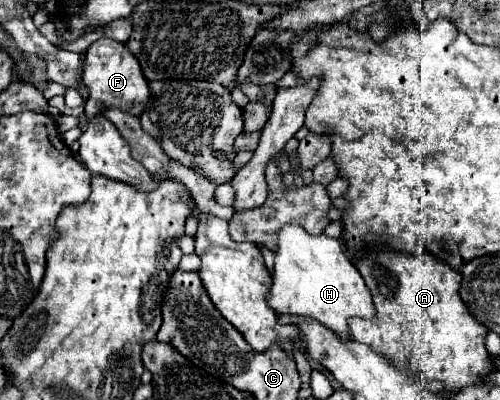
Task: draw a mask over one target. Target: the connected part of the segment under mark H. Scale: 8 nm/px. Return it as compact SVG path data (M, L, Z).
M288 224L278 230L274 250L272 284L268 290L268 304L280 314L300 314L322 322L338 332L342 338L350 336L348 318L372 318L372 296L338 238L326 234L310 234L302 226Z

